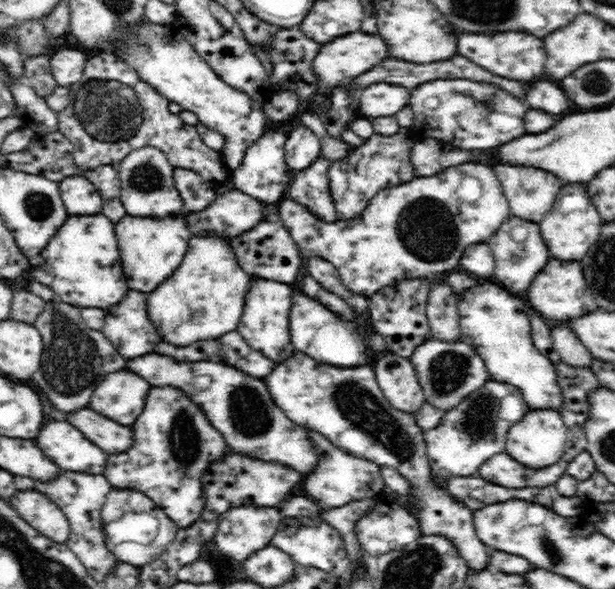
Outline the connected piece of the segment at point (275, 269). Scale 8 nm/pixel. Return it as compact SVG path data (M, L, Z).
M276 219L257 222L251 230L229 238L229 245L235 253L237 265L245 273L257 278L261 277L293 286L305 267L305 258L293 241L290 232Z

